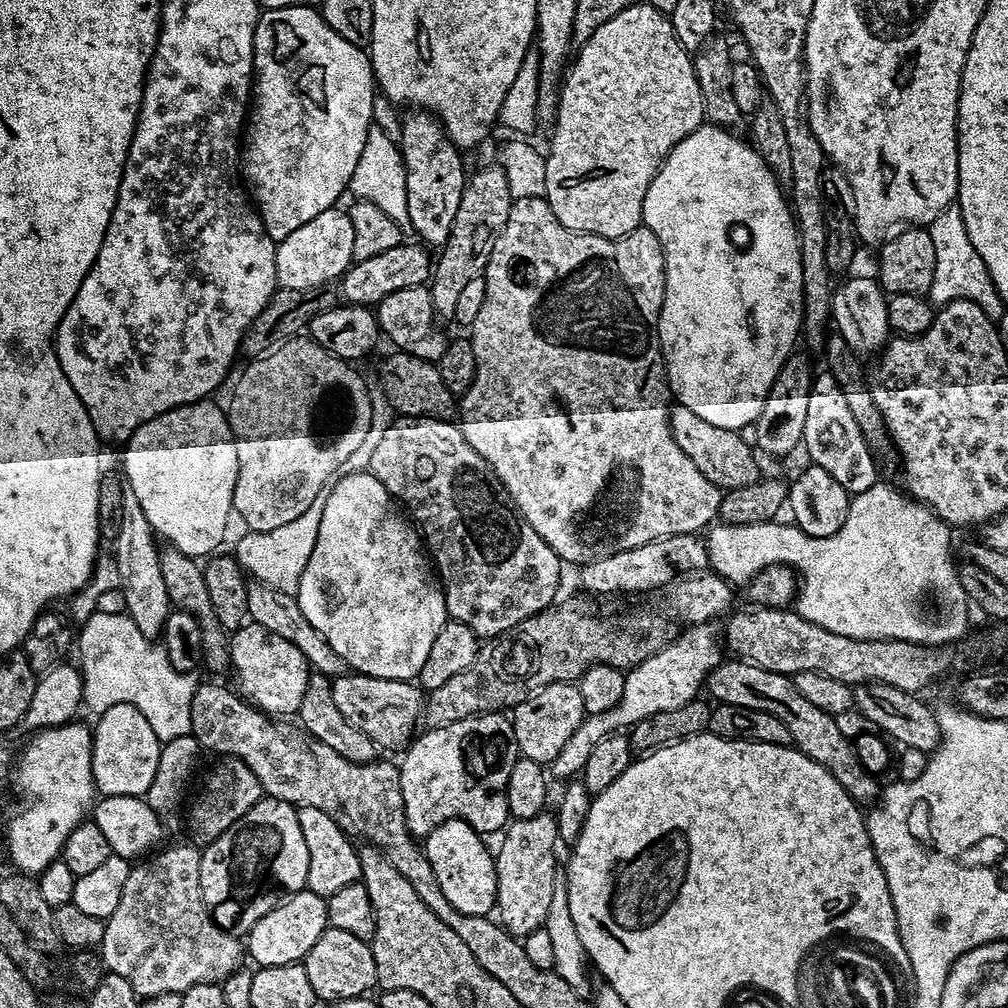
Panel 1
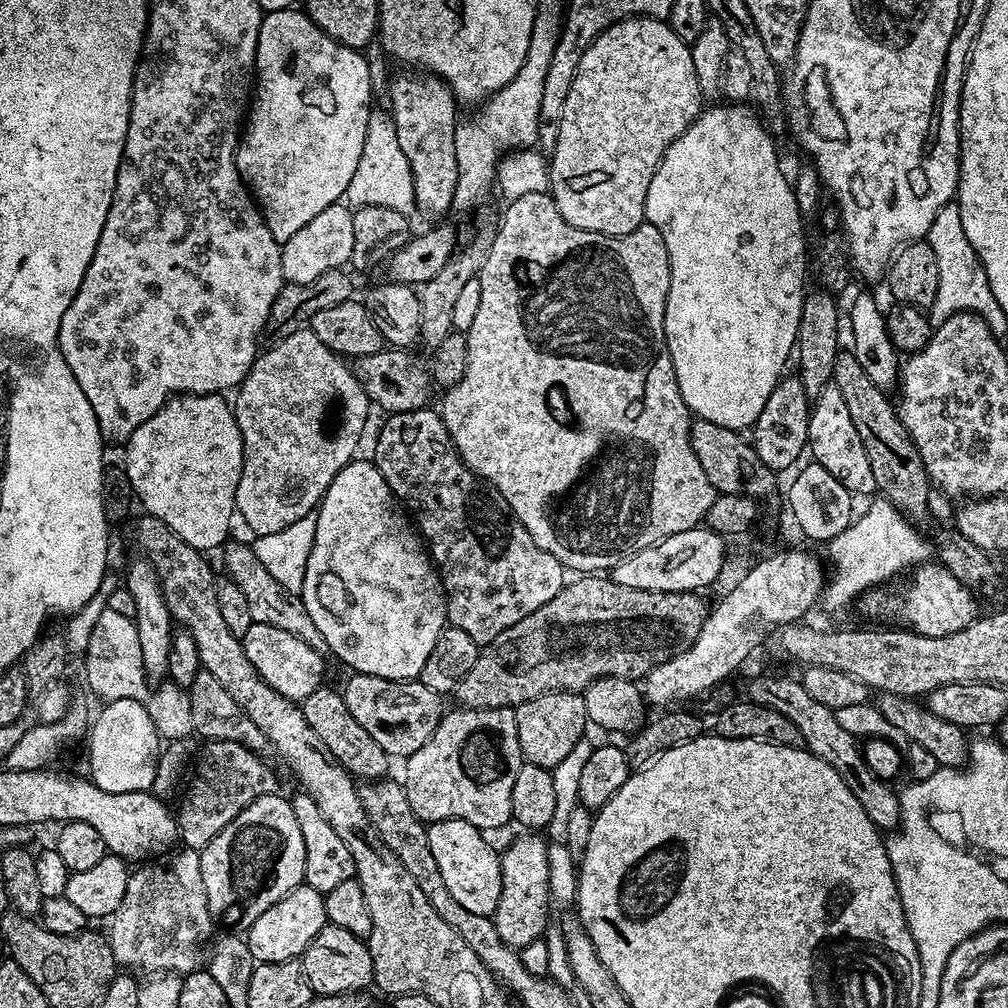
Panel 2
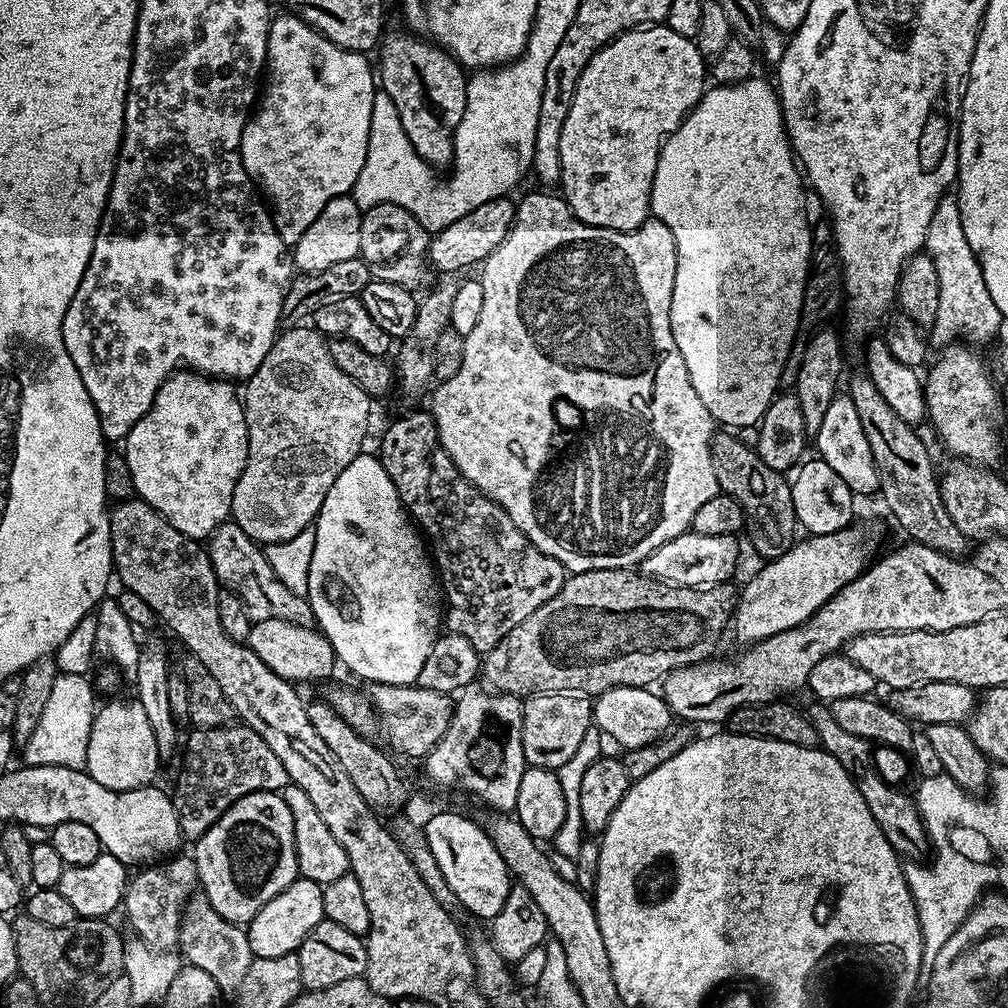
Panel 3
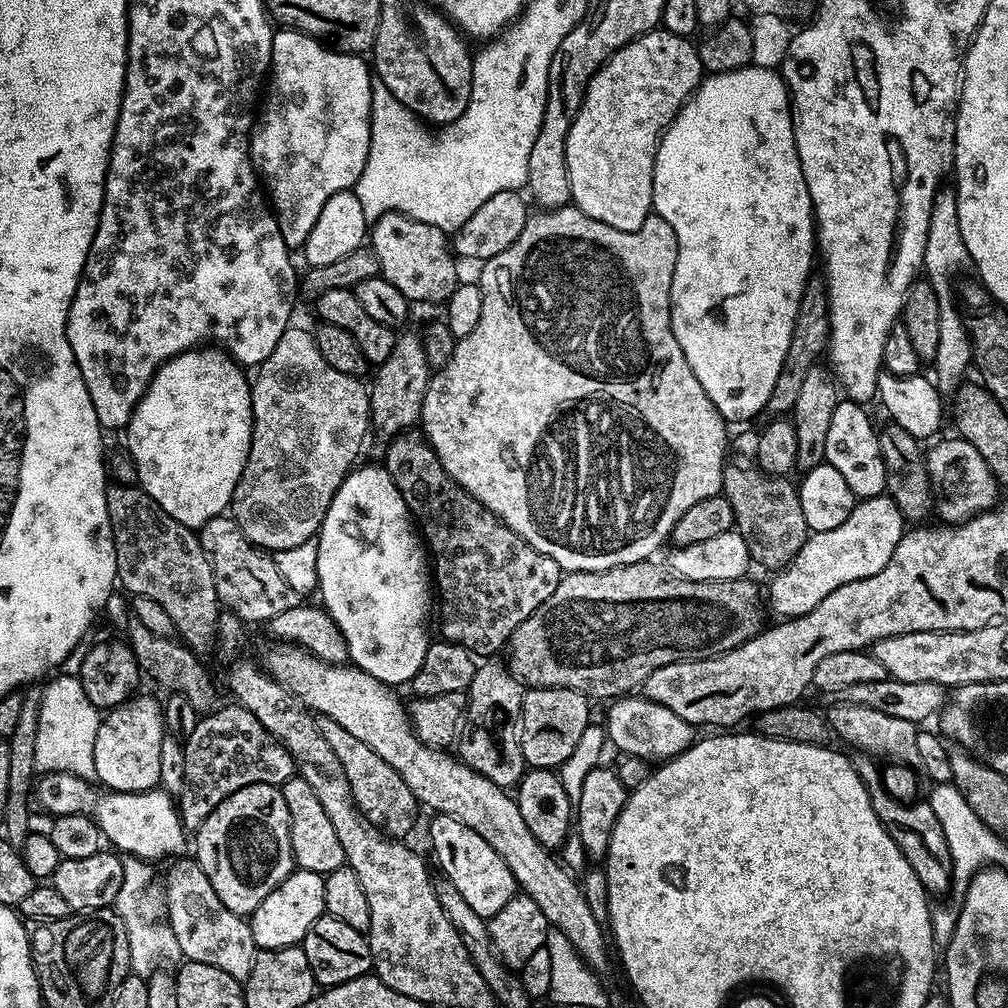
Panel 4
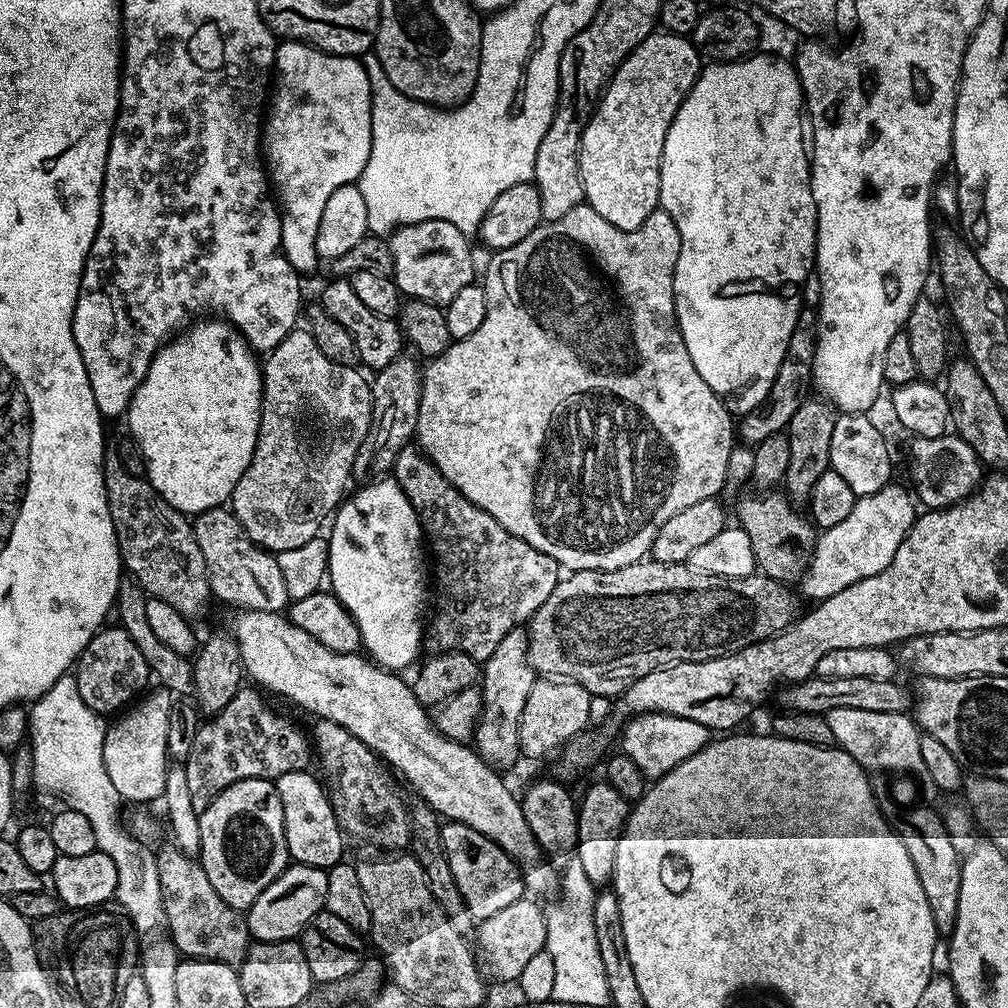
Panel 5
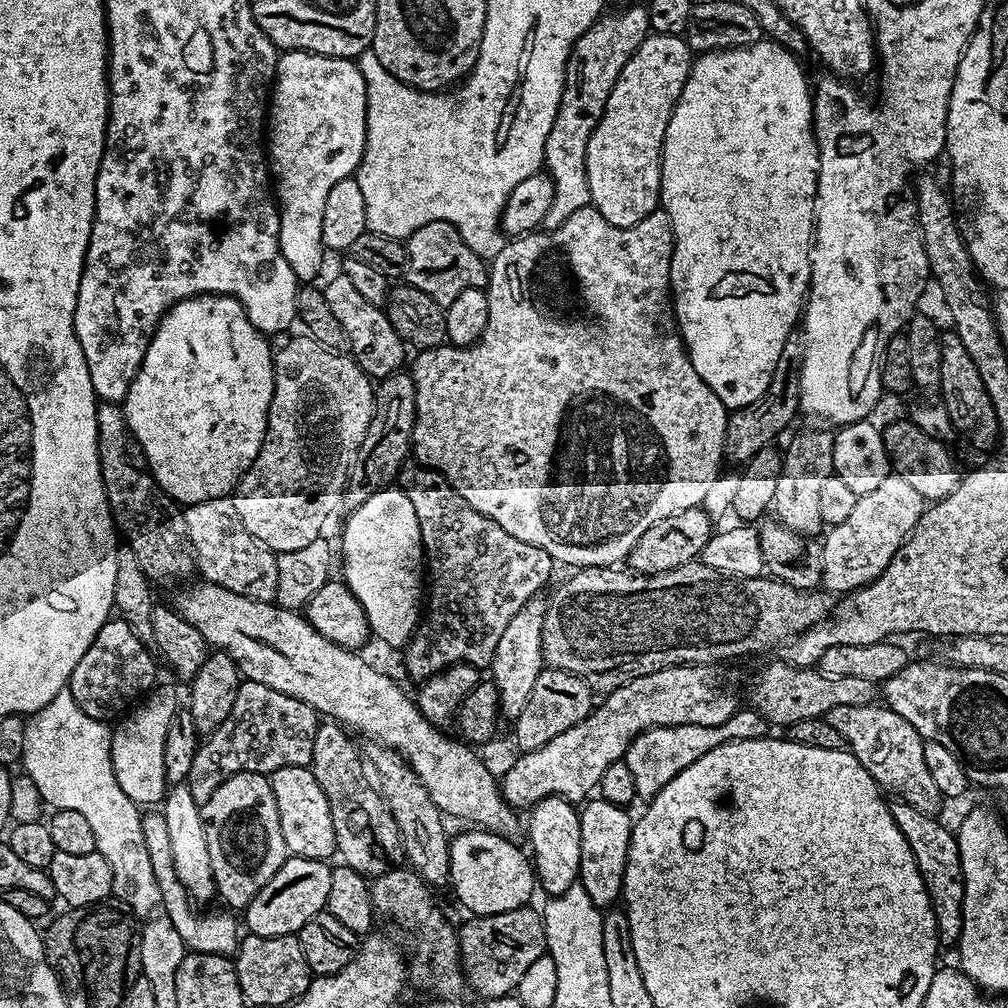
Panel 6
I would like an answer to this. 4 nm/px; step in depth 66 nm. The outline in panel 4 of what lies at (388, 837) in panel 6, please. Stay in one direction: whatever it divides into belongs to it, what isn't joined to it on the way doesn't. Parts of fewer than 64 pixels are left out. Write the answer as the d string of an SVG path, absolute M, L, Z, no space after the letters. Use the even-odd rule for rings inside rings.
M316 716L318 730L322 730L322 738L326 738L326 743L330 745L330 750L338 754L338 762L342 762L342 770L346 770L346 782L350 782L350 794L352 803L358 806L358 810L364 817L374 825L378 831L383 832L389 838L404 838L404 835L416 824L416 808L418 801L414 794L410 794L410 786L402 782L398 770L390 766L366 742L354 738L354 734L349 734L334 718L329 716Z

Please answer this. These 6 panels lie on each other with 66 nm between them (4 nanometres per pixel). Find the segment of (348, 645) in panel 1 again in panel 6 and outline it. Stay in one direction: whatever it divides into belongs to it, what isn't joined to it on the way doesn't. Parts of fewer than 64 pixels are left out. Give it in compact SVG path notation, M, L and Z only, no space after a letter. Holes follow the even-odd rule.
M398 486L378 490L351 511L340 536L340 548L338 544L339 555L344 555L342 579L358 598L371 635L399 649L411 640L422 619L422 597L426 592L426 561L418 514L414 514L414 505Z

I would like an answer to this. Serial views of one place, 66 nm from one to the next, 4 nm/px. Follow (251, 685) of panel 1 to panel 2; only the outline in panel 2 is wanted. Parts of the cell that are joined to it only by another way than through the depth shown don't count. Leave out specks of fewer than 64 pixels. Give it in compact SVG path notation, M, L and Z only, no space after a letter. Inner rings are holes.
M252 624L242 637L242 643L250 666L254 666L257 674L288 700L303 702L325 683L325 657L306 642L302 642L302 638L288 633L287 630L278 630L278 626L269 624Z

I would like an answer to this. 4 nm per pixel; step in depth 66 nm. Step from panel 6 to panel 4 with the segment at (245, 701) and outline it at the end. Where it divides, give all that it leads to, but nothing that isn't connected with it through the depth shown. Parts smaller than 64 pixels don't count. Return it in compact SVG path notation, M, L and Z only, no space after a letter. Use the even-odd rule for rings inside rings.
M235 702L203 715L195 724L194 730L187 733L183 747L185 754L184 789L178 795L178 809L184 829L194 832L201 822L211 814L230 794L248 785L266 784L282 786L295 775L296 763L283 744L269 734L253 714Z

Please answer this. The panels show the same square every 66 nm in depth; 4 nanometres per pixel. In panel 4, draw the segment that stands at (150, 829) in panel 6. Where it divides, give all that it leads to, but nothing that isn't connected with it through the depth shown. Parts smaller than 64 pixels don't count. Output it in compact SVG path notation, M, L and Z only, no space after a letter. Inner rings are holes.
M180 858L173 864L176 865L168 872L168 885L164 888L164 894L168 898L166 923L172 929L178 952L184 955L185 961L206 962L206 966L218 966L218 970L224 970L226 974L230 974L230 978L241 982L247 980L250 970L254 970L258 951L251 923L245 917L234 914L226 910L226 906L222 906L222 898L214 894L214 886L210 886L210 878L206 878L202 866L197 864L195 859Z

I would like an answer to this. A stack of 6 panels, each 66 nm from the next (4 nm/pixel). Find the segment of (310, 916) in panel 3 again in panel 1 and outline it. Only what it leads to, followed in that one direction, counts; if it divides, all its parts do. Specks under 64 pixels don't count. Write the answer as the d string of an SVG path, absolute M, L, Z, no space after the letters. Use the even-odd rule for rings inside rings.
M307 890L281 899L280 905L270 910L252 927L246 936L246 952L252 955L253 965L269 968L303 961L304 956L322 938L328 926L328 901Z

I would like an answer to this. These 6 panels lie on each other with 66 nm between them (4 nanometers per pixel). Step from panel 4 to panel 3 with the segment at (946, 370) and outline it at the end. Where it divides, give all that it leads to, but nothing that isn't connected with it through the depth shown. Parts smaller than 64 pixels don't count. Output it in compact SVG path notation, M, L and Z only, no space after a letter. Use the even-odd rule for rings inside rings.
M945 193L936 204L925 240L926 254L935 264L938 275L937 317L929 329L929 345L936 350L947 347L957 340L982 348L998 334L1004 317L986 287L984 271L977 256L970 248L966 232L962 228L959 199L953 193Z

